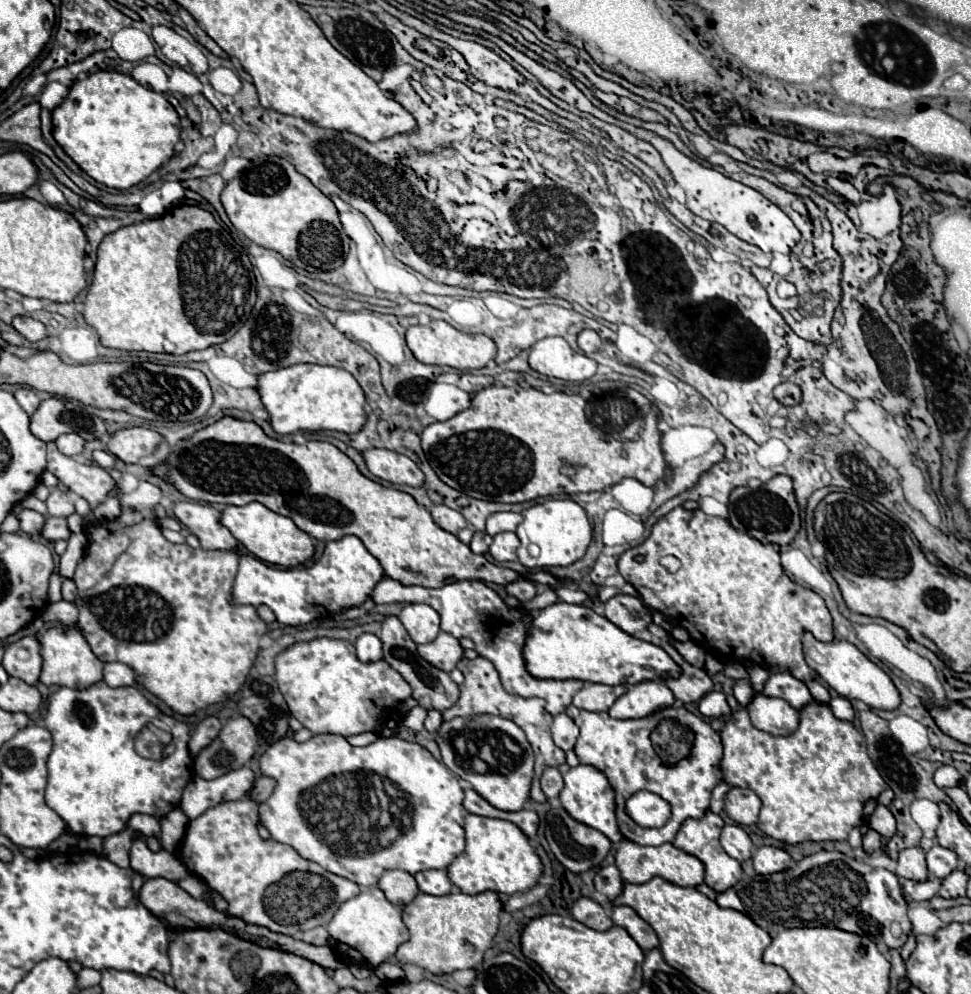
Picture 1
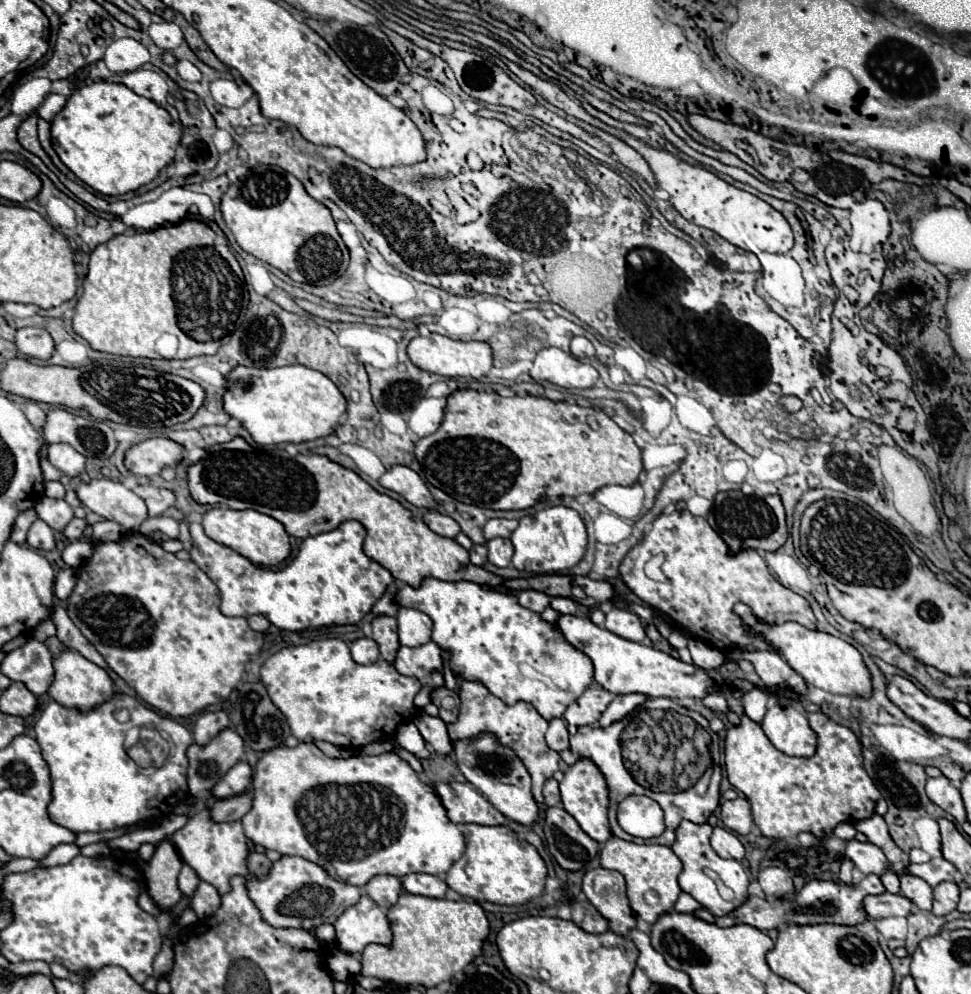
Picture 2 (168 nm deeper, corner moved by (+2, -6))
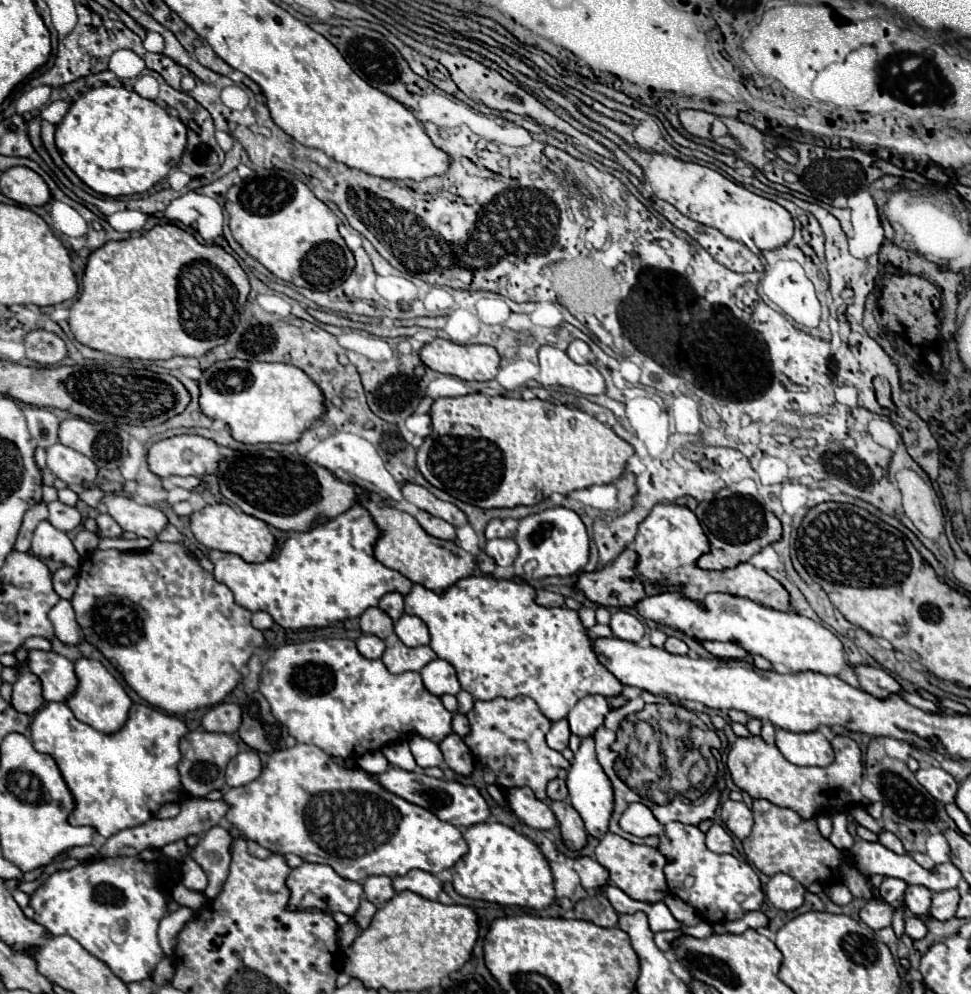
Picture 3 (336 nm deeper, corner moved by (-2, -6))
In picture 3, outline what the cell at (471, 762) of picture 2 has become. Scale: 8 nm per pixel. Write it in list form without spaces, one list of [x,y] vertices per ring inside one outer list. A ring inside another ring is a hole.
[[[514,787],[512,791],[508,791],[508,803],[512,813],[532,829],[550,831],[558,823],[552,809],[544,801],[538,801],[532,795],[530,787]]]

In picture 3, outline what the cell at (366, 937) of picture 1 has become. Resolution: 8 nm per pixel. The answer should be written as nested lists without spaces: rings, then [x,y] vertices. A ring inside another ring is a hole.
[[[362,899],[360,901],[360,907],[358,907],[358,911],[356,911],[356,915],[354,915],[354,919],[356,919],[356,923],[360,925],[360,929],[364,929],[364,927],[368,927],[368,923],[372,921],[372,915],[376,913],[376,907],[370,903],[370,901],[366,901],[366,899]]]

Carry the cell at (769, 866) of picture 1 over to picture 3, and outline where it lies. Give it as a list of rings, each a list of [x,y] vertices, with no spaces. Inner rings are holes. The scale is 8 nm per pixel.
[[[784,873],[774,875],[766,885],[768,901],[782,911],[798,909],[804,903],[804,895],[806,895],[806,889],[796,879]]]

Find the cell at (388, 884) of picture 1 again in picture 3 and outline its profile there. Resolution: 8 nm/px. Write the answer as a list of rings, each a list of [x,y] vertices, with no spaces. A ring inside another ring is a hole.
[[[368,877],[364,881],[364,895],[370,903],[374,903],[376,907],[382,907],[386,901],[390,901],[394,897],[394,887],[392,887],[392,879],[390,877]]]

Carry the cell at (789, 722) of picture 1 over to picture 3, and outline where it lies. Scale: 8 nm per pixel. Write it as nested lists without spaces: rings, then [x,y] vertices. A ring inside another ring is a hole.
[[[776,729],[776,747],[794,765],[828,767],[834,761],[832,745],[820,731],[792,735],[792,731]]]

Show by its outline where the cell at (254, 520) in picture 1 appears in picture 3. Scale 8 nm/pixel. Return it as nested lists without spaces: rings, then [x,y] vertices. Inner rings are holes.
[[[206,505],[200,511],[194,511],[190,515],[190,529],[194,537],[206,547],[206,549],[218,549],[224,553],[240,555],[244,561],[260,563],[268,559],[274,551],[274,537],[268,529],[268,525],[252,515],[244,515],[242,511],[230,507],[230,505]]]

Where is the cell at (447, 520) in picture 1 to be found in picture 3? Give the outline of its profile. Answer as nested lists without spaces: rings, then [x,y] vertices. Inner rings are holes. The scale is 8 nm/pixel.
[[[418,511],[416,513],[416,521],[420,523],[420,527],[432,535],[432,537],[438,537],[438,539],[456,539],[456,529],[446,523],[444,519],[438,519],[426,511]]]

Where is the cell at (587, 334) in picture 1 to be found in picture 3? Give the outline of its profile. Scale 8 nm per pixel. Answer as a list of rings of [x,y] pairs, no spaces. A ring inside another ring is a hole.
[[[574,339],[574,341],[568,345],[566,355],[568,355],[574,363],[592,363],[592,359],[594,359],[590,347],[588,347],[584,341],[578,341],[578,339]]]

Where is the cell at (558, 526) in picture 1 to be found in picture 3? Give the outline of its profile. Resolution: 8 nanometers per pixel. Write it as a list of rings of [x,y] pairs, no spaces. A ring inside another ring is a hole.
[[[552,507],[534,515],[520,519],[520,527],[516,533],[516,543],[520,553],[514,561],[514,571],[520,579],[524,579],[524,565],[534,563],[532,577],[570,577],[576,575],[588,563],[588,533],[582,519],[566,507]]]

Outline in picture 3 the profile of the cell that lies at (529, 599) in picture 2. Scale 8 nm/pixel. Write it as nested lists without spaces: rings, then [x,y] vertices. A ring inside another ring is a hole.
[[[540,591],[538,597],[536,597],[536,601],[540,605],[544,605],[544,607],[560,607],[560,605],[564,605],[564,597],[556,595],[552,591]]]

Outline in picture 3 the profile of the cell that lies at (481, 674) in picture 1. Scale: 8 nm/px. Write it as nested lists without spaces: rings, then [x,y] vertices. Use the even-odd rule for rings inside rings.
[[[520,695],[514,699],[492,699],[492,701],[476,701],[472,711],[466,713],[470,721],[470,733],[464,737],[464,743],[476,755],[480,765],[486,769],[486,783],[500,785],[502,789],[514,787],[530,787],[538,799],[546,799],[546,785],[558,773],[558,769],[568,769],[570,763],[562,757],[562,753],[552,751],[546,745],[546,731],[552,721],[544,717],[536,705],[536,701]]]

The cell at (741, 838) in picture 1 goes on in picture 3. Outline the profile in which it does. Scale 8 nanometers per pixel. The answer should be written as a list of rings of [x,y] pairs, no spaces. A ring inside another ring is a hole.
[[[714,823],[706,831],[706,847],[714,853],[732,853],[734,843],[732,843],[732,837],[726,833],[726,829],[720,827],[718,823]]]

